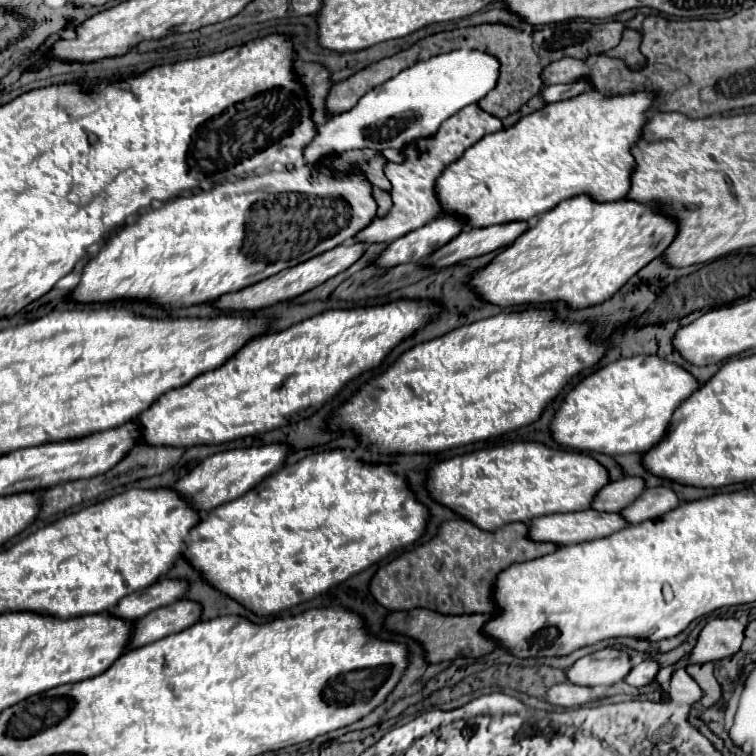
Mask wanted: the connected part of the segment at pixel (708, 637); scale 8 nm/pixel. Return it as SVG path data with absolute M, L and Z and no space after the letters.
M731 617L707 621L707 625L699 633L697 645L687 659L687 665L731 657L739 651L739 645L743 641L743 629L745 625Z

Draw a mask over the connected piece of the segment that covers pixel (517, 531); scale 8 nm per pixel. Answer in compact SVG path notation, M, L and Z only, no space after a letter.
M465 519L445 521L439 525L437 535L429 543L423 543L417 549L411 549L411 551L399 555L397 559L393 559L391 563L379 567L369 583L369 591L371 591L373 599L389 611L411 611L411 609L423 607L429 611L437 611L441 615L491 613L493 611L491 589L493 589L493 581L495 581L497 573L503 571L505 567L513 565L515 561L517 563L531 561L531 559L543 557L555 549L553 543L533 543L533 541L525 539L527 529L529 529L527 523L511 523L497 531L481 531Z

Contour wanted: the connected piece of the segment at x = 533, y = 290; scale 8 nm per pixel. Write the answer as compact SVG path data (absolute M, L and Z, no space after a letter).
M587 195L561 201L507 249L477 269L465 283L479 299L505 307L523 303L563 301L571 309L585 309L607 301L641 267L657 259L673 241L677 223L635 201L597 203Z

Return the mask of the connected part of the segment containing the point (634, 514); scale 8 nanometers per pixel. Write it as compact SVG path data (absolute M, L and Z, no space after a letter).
M655 487L655 489L645 489L633 505L625 507L621 511L621 517L629 525L637 525L649 519L657 519L665 515L667 511L675 509L679 505L679 497L671 487Z

